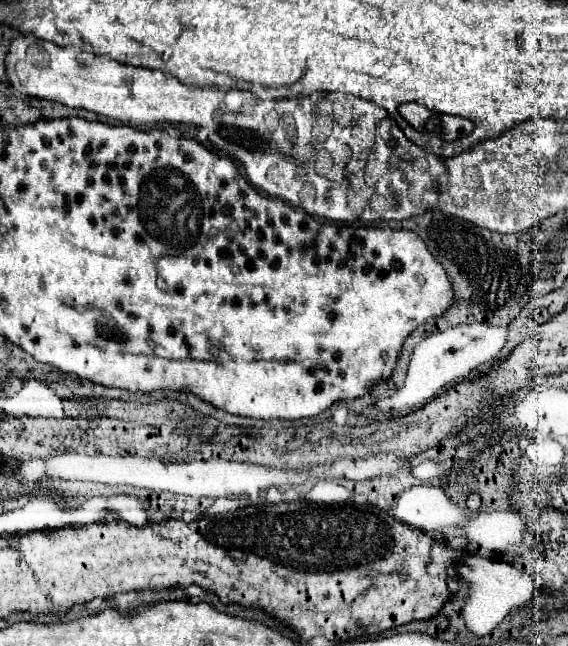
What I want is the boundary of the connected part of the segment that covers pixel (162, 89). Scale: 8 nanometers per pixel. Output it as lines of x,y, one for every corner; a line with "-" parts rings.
20,36
16,38
10,48
8,48
8,56
6,56
6,72
10,78
10,84
24,96
38,96
38,98
48,98
48,100
56,100
62,102
66,106
72,108
84,108
90,112
96,112
100,116
112,118
120,124
132,124
132,126
140,126
144,124
146,128
156,128
160,124
194,124
198,122
200,126
208,128
208,140
210,144
226,154
232,156
234,160
238,160
248,176
248,180
264,190
270,196
278,196
288,200
294,206
304,208
308,214
316,214
334,222
348,222
348,224
364,224
364,222
374,222
374,220
406,220
412,218
416,214
424,214
426,210
436,208
438,202
438,194
440,194
440,184
442,180
448,178
446,174
446,166
444,166
444,158
436,156
432,152
428,152
426,148
414,144
412,140
408,140
404,136
404,132
398,128
396,120
382,108
376,106
376,102
366,102
362,98
354,98
350,94
342,94
342,92
320,92
320,94
310,94
310,96
300,96
300,98
282,98
282,100
260,100
256,98
256,94
252,94
250,90
220,90
216,86
194,86
194,84
186,84
180,82
180,78
168,74
168,72
160,72
160,70
152,70
152,68
142,68
142,66
128,66
128,64
120,64
108,56
94,56
90,52
82,52
76,50
76,46
56,46
54,42
48,40
40,40
36,36

